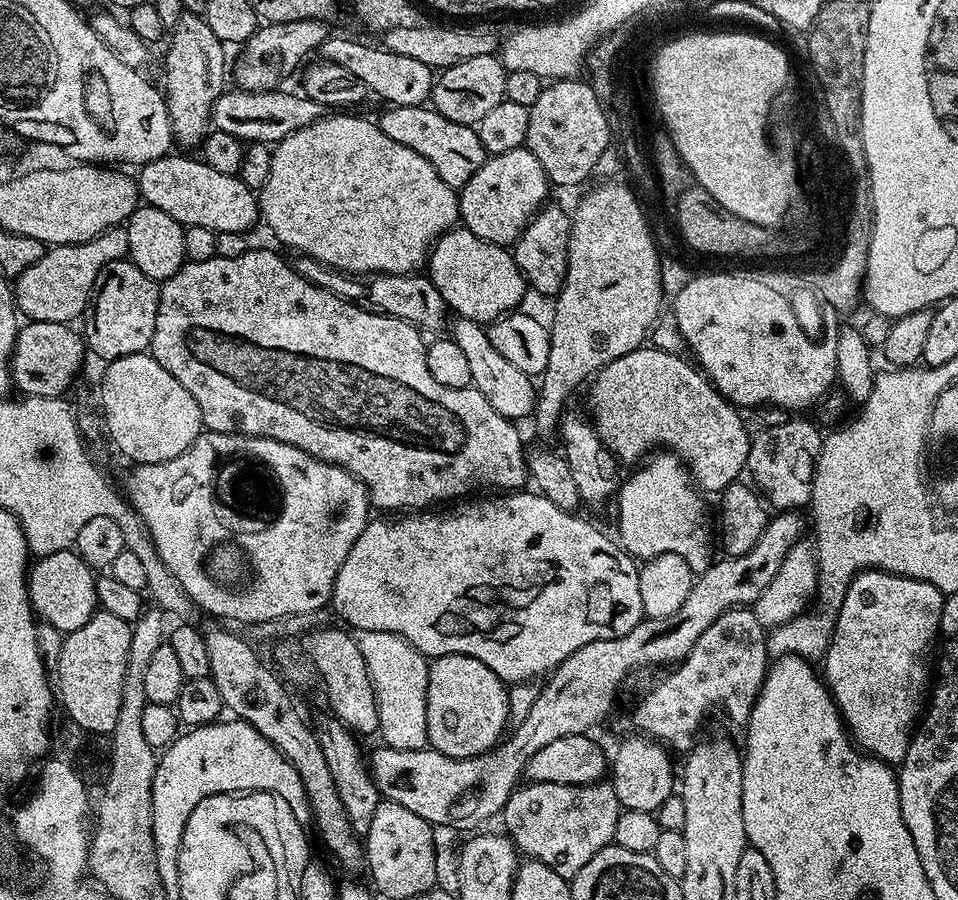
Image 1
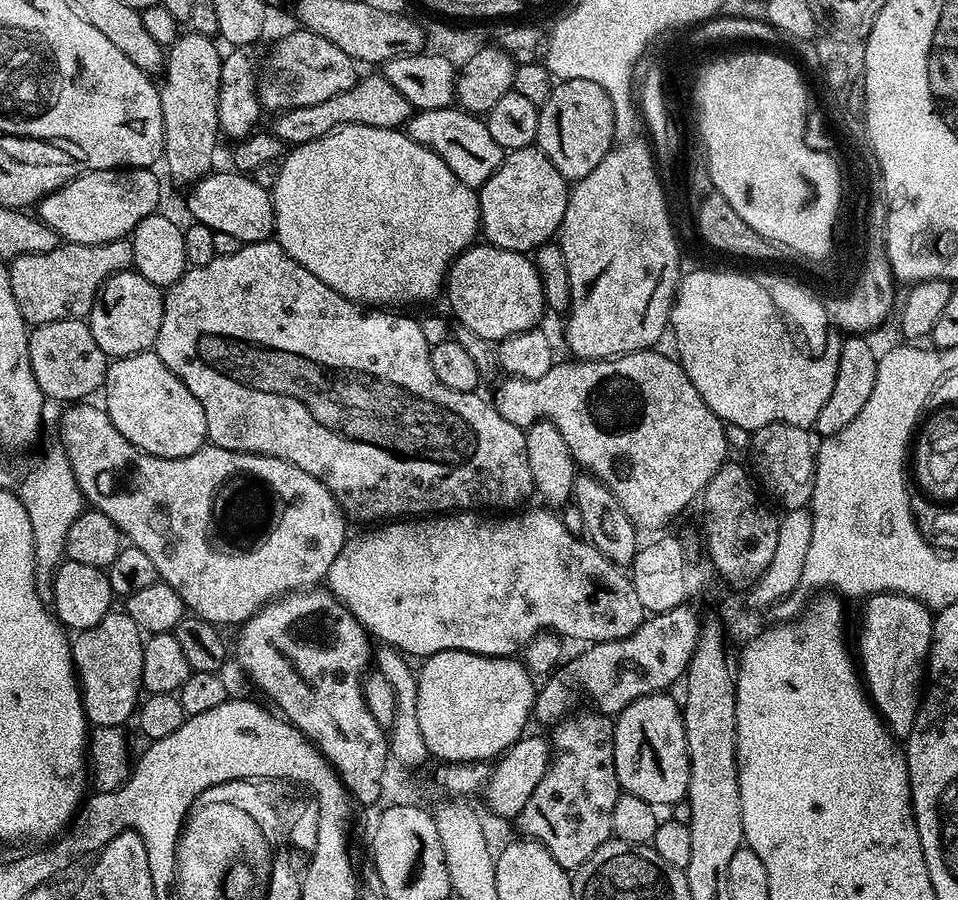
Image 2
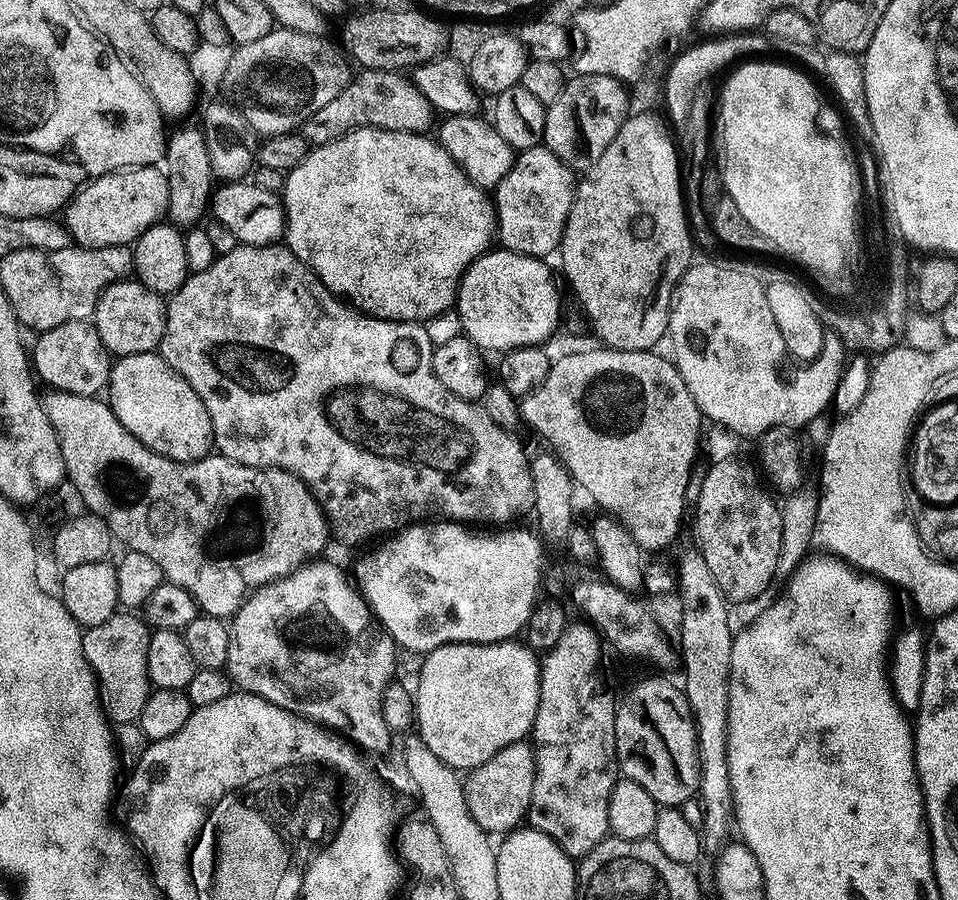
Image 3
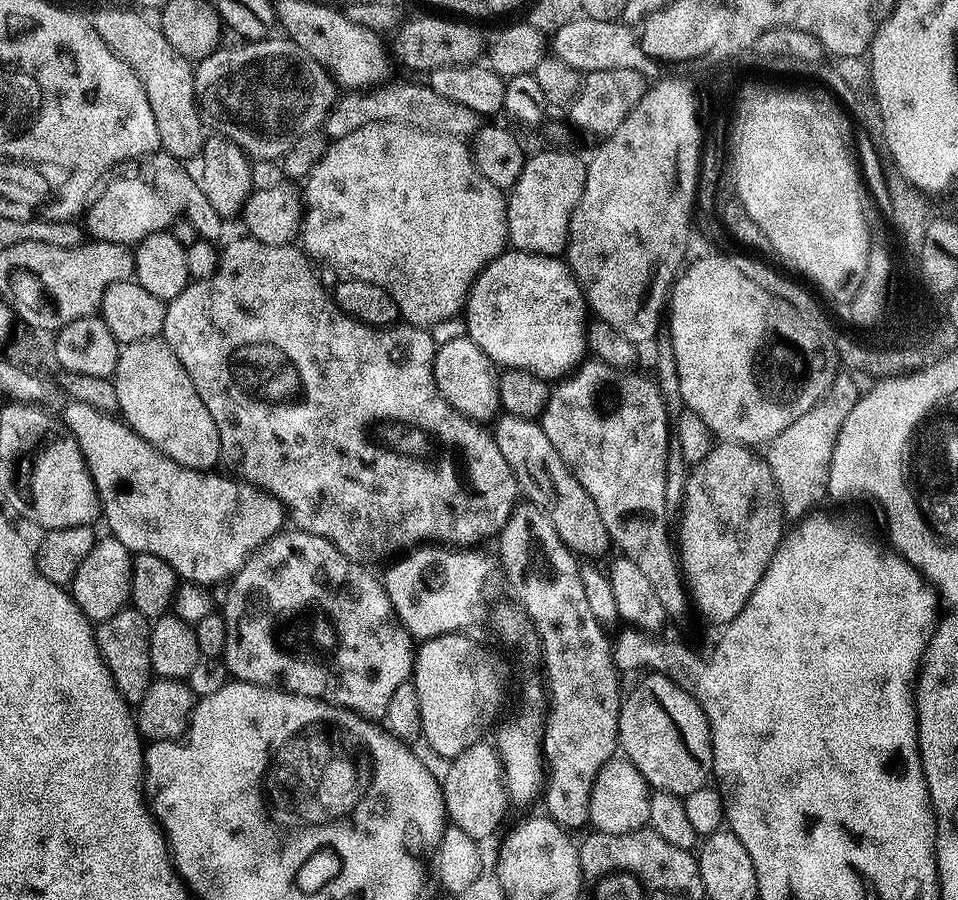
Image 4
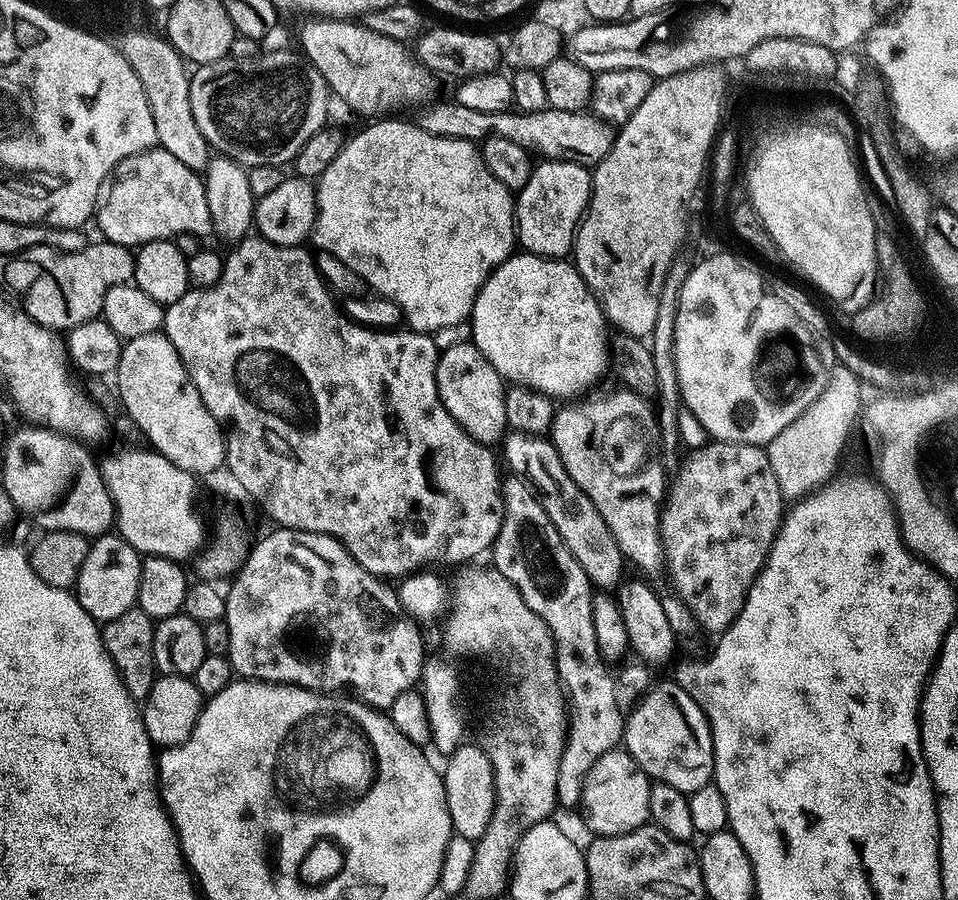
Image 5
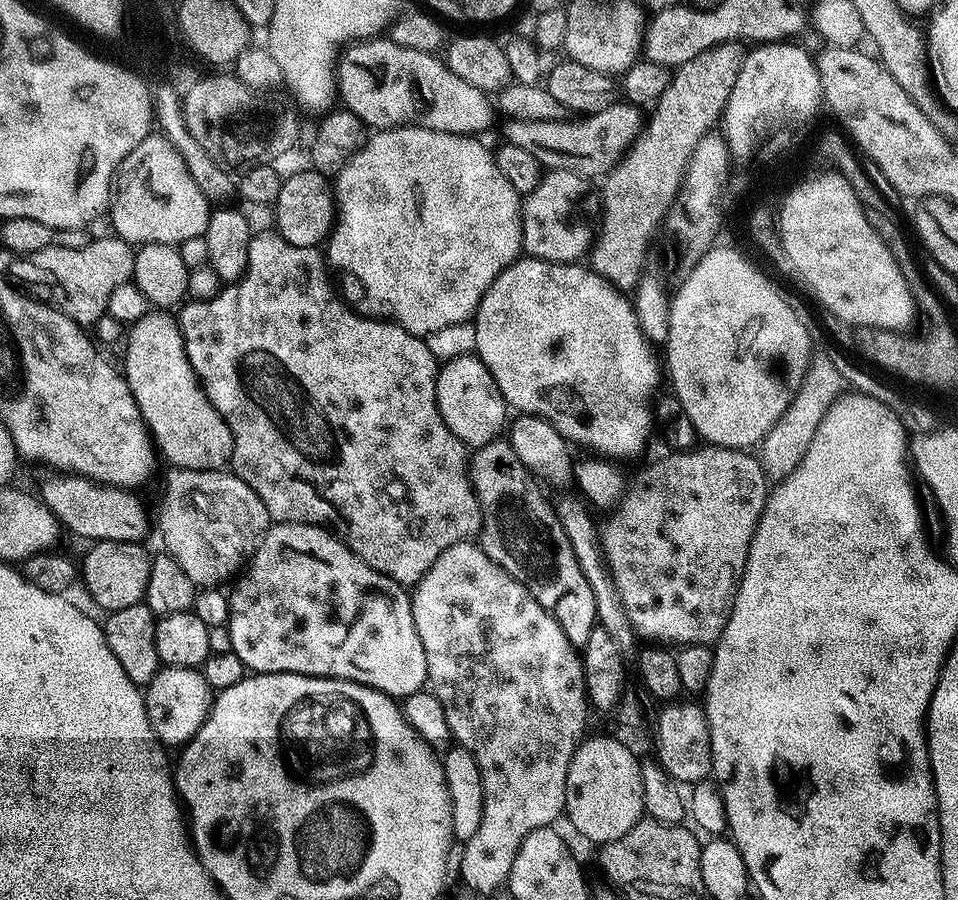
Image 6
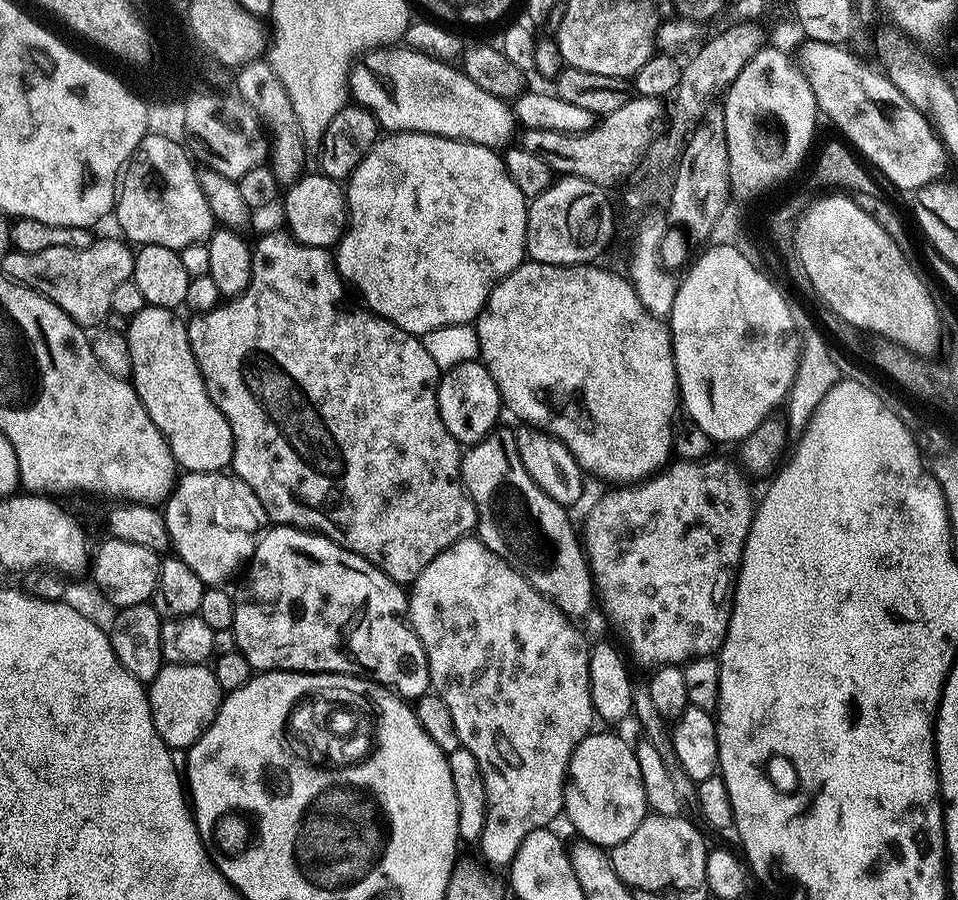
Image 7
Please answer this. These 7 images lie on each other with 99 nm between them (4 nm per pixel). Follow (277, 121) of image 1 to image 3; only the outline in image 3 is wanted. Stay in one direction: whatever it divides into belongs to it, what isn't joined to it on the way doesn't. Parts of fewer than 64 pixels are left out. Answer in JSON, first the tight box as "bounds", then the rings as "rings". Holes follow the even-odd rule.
{"bounds":[302,68,438,145],"rings":[[[366,68],[357,73],[357,76],[355,73],[349,79],[348,85],[342,90],[342,94],[338,94],[338,98],[326,102],[322,110],[310,114],[308,121],[302,125],[302,135],[307,138],[309,145],[329,144],[356,128],[381,128],[421,134],[433,131],[438,120],[437,111],[432,107],[430,98],[426,98],[426,94],[422,94],[422,90],[418,90],[416,83],[403,71]]]}

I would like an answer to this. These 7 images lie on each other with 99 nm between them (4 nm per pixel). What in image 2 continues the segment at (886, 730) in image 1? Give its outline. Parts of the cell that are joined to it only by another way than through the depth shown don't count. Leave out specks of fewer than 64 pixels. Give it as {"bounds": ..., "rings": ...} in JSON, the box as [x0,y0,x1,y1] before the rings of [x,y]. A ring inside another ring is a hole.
{"bounds":[858,592,934,738],"rings":[[[878,592],[863,601],[864,613],[860,616],[860,656],[858,652],[858,671],[864,681],[864,687],[868,693],[869,700],[876,707],[880,717],[884,719],[888,726],[889,732],[897,738],[907,738],[910,730],[916,721],[916,715],[920,709],[920,701],[922,699],[922,689],[926,684],[926,665],[928,662],[928,651],[930,650],[930,642],[932,641],[932,621],[934,619],[933,609],[925,606],[922,602],[918,602],[909,596],[903,596],[897,592]]]}

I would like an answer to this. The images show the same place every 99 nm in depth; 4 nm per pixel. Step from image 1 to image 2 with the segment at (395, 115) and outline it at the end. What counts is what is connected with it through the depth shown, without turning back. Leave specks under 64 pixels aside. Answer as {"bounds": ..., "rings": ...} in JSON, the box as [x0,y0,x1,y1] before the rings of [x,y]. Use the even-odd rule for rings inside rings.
{"bounds":[406,106,506,190],"rings":[[[459,106],[417,111],[408,120],[406,131],[414,142],[433,148],[460,181],[477,190],[484,185],[486,178],[490,178],[490,174],[494,174],[494,170],[498,170],[506,155],[505,148],[494,142],[487,123],[479,115],[466,112]]]}

